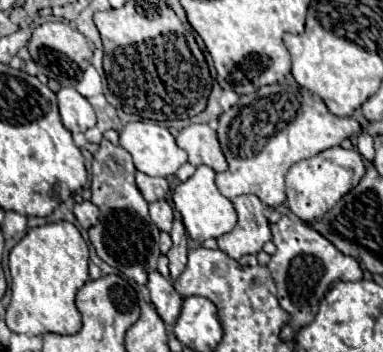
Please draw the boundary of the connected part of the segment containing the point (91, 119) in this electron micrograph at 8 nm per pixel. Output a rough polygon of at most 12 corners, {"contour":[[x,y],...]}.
{"contour":[[76,88],[58,92],[62,122],[70,132],[96,124],[94,108]]}

